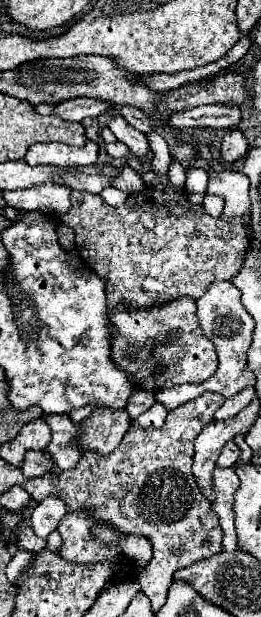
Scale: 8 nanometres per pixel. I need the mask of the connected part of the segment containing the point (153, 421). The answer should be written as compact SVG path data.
M154 404L146 414L138 416L134 422L136 422L138 426L146 426L146 428L160 428L160 426L164 424L168 412L170 412L170 410L166 410L166 406Z

